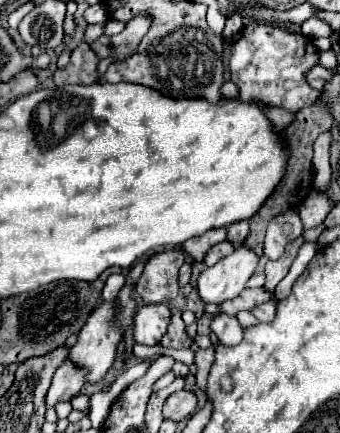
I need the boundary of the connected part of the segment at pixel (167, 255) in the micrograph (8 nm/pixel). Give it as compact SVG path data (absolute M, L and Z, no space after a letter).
M166 249L154 253L134 285L144 303L164 303L178 297L178 269L184 263L184 253Z

